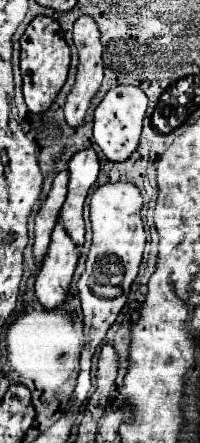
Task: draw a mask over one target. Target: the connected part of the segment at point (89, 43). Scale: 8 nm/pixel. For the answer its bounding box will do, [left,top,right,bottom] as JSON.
[65,16,103,128]

